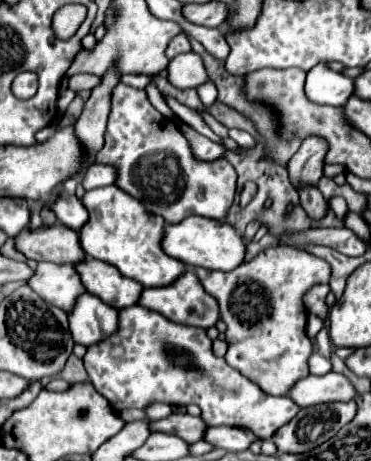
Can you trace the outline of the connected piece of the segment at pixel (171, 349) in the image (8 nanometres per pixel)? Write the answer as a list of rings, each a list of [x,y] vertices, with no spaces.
[[[134,305],[128,309],[120,309],[120,329],[112,337],[104,339],[98,345],[88,347],[84,355],[84,367],[96,391],[108,399],[108,403],[116,409],[146,409],[152,403],[168,403],[172,407],[182,405],[198,405],[202,409],[202,419],[210,425],[232,425],[232,427],[246,427],[260,439],[270,439],[282,425],[286,425],[300,409],[288,397],[272,397],[260,391],[256,383],[246,379],[240,371],[232,369],[224,359],[216,357],[212,351],[212,339],[206,335],[204,329],[178,325],[168,321],[160,313],[152,309],[142,309],[142,305]]]

